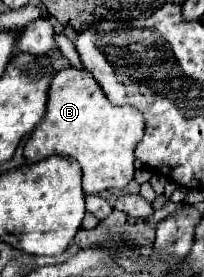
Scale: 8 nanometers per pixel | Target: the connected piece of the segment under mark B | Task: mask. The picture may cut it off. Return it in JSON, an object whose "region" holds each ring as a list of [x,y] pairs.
{"region":[[[66,67],[56,71],[52,77],[46,115],[28,137],[24,145],[24,157],[28,163],[38,163],[52,155],[76,159],[84,173],[84,193],[124,189],[134,177],[134,147],[142,135],[144,119],[138,115],[138,111],[132,107],[114,107],[88,71]]]}

